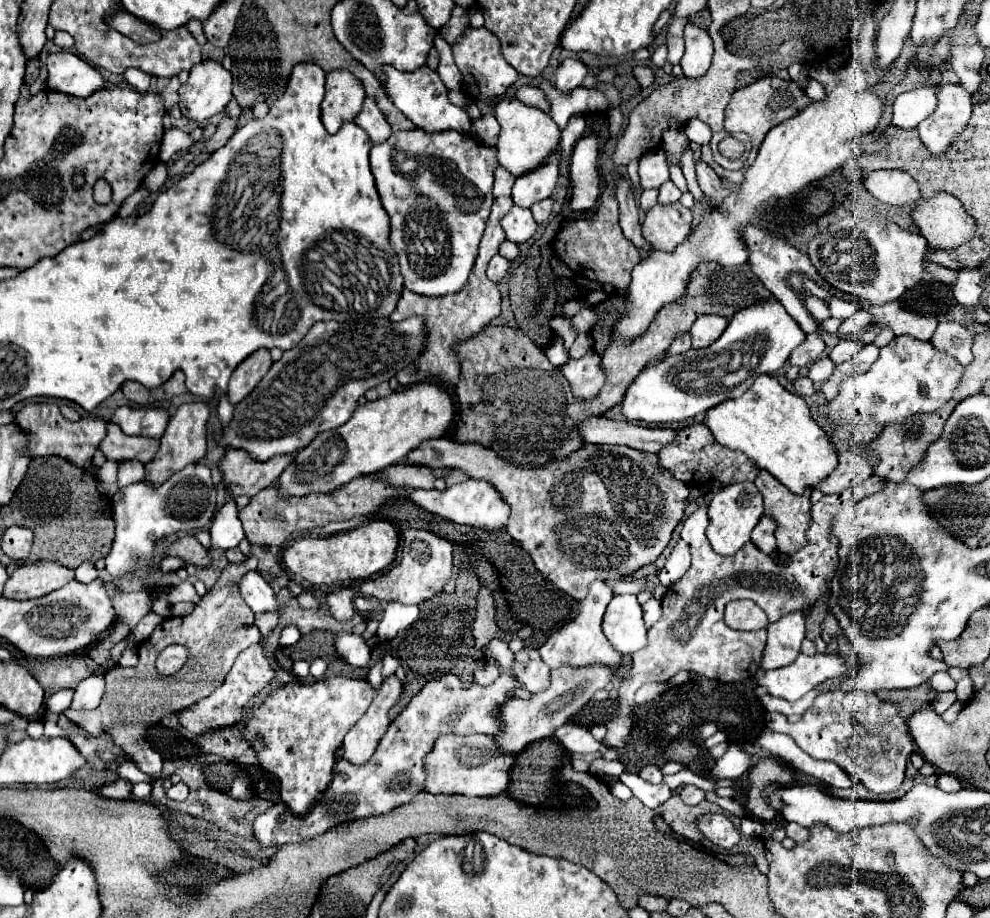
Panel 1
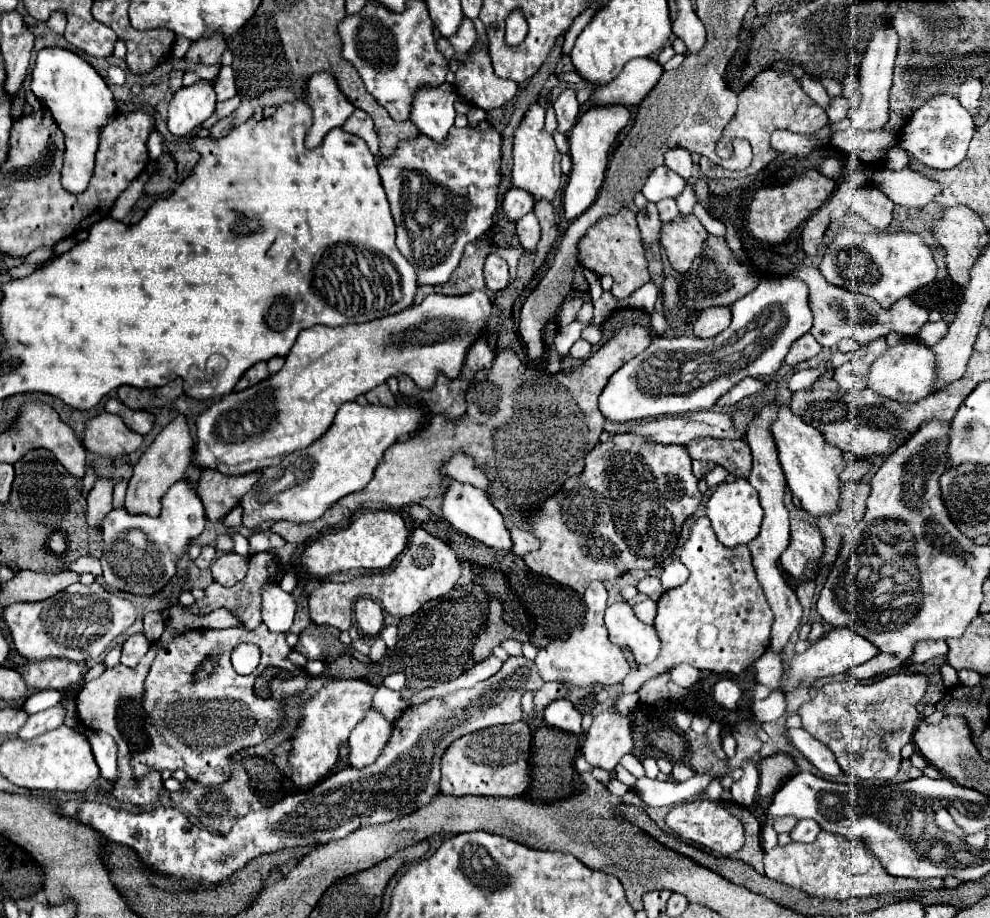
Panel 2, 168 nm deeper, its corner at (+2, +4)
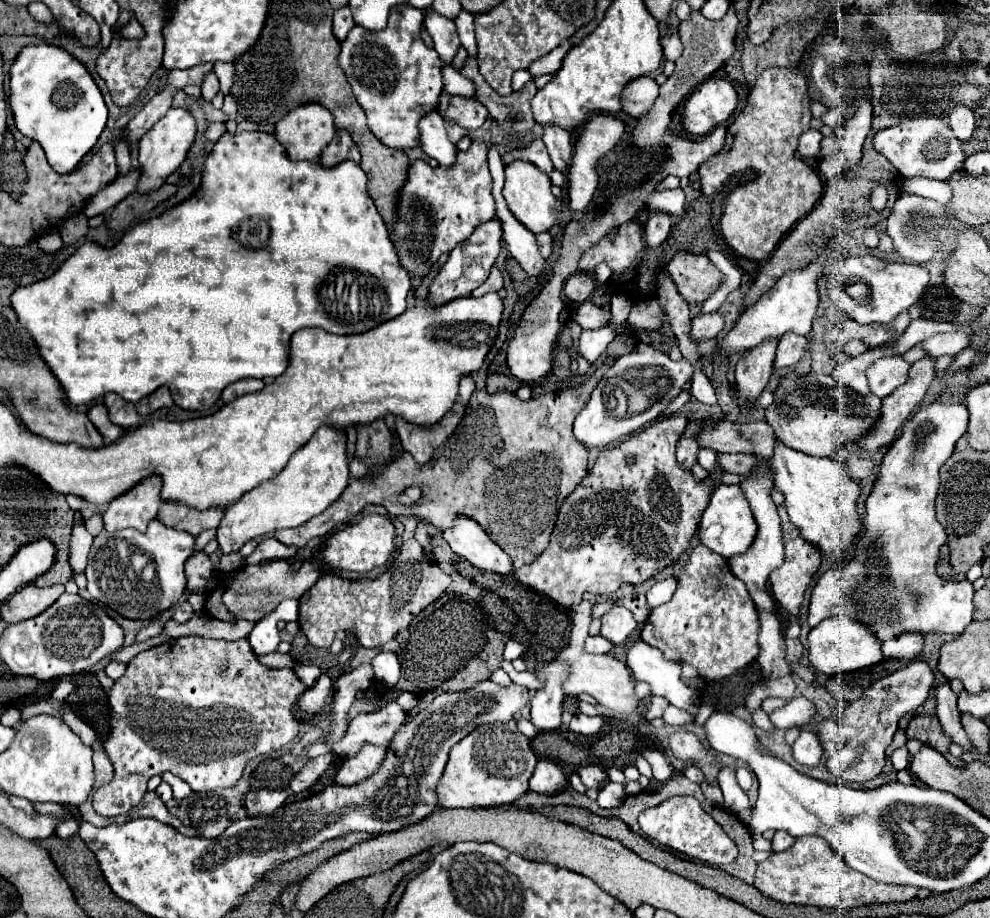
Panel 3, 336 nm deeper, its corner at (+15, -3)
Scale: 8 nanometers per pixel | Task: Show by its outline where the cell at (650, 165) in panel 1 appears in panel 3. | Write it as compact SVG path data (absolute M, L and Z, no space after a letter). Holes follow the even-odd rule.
M664 190L664 192L652 192L648 196L648 208L660 208L672 216L680 216L684 210L684 190Z

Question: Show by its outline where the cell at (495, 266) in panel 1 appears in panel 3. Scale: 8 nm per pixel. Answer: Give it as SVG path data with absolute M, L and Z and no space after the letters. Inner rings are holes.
M492 266L492 272L490 272L488 280L486 280L484 284L480 284L480 286L472 292L472 296L484 296L486 292L498 292L498 290L502 290L502 288L504 288L502 270L496 268L496 266Z

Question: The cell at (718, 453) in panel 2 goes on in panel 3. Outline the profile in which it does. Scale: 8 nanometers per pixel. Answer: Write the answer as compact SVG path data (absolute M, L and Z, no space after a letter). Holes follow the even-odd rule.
M722 454L720 456L720 466L726 472L732 472L732 474L748 474L748 470L752 470L752 466L756 466L756 456L750 456L750 454Z

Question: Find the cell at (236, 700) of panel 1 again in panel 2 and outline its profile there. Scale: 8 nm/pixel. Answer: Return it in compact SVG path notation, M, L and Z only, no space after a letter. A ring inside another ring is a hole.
M265 623L253 631L241 626L189 631L163 647L145 679L143 707L147 705L149 723L145 729L151 747L143 753L133 753L135 775L143 777L149 769L183 769L189 779L205 785L227 781L231 771L229 757L237 749L267 739L281 721L283 701L307 687L305 671L289 661L289 653L291 647L285 643L285 633L273 633ZM239 643L255 643L261 649L261 663L251 675L239 675L231 667L231 651ZM207 655L217 655L217 669L209 679L195 683L191 673Z

